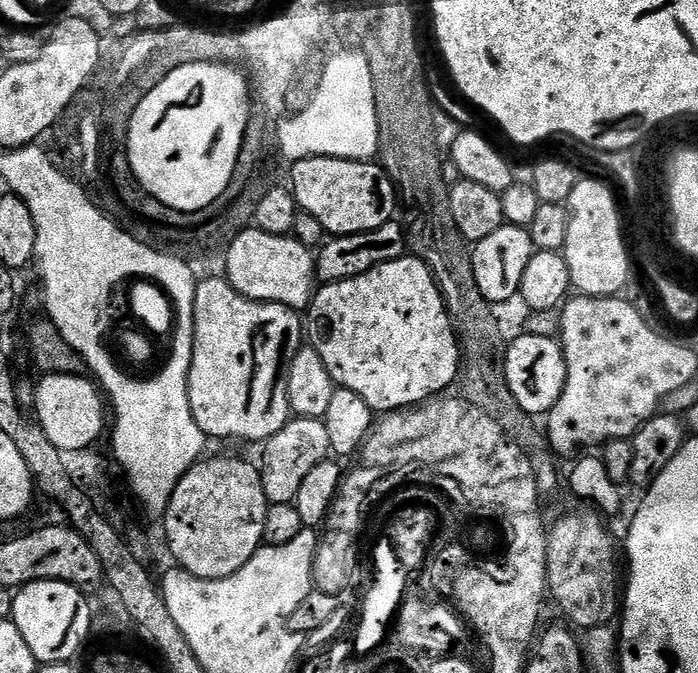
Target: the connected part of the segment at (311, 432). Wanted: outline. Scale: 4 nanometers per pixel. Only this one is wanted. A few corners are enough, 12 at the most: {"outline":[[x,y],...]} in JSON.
{"outline":[[289,419],[258,460],[269,504],[295,504],[329,459],[323,419]]}

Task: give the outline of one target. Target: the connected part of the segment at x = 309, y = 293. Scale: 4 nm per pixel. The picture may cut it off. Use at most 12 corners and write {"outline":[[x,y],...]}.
{"outline":[[249,226],[230,246],[226,279],[263,304],[307,309],[311,247]]}

